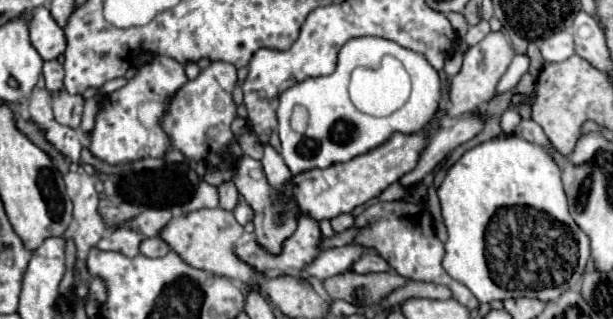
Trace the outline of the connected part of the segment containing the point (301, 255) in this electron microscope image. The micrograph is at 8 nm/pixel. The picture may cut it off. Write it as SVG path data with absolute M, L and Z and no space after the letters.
M303 216L291 238L285 240L279 256L267 254L255 240L235 246L235 254L259 274L299 276L299 272L319 254L321 230L313 218Z

